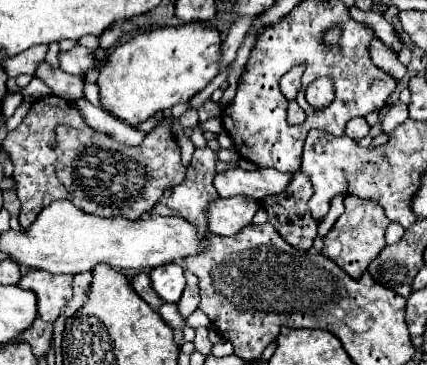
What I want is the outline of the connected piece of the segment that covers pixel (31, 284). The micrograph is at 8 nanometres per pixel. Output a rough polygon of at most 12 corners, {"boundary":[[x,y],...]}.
{"boundary":[[29,271],[21,289],[37,293],[37,311],[53,323],[73,297],[73,275]]}

